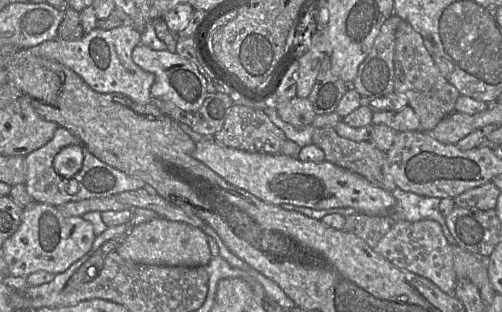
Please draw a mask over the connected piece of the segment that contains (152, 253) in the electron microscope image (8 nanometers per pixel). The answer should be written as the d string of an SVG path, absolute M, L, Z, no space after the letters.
M160 217L131 226L116 252L129 262L147 265L206 267L212 258L207 235L200 228Z

